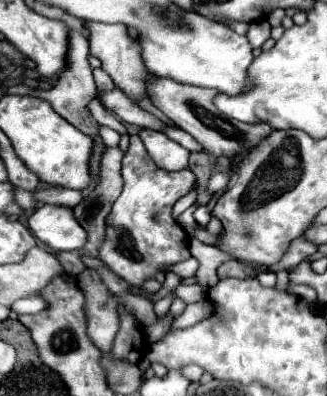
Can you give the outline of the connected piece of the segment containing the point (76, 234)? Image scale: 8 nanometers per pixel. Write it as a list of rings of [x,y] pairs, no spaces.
[[[43,205],[29,217],[29,229],[55,253],[81,249],[87,241],[85,229],[75,221],[73,211],[63,205]]]

